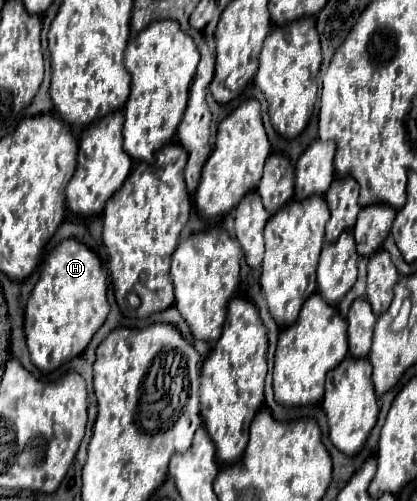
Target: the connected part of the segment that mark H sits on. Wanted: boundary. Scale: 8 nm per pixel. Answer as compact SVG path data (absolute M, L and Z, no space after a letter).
M74 238L60 242L46 256L40 280L26 304L24 332L32 364L48 374L64 362L80 356L94 332L104 324L108 312L108 270L100 258L86 244Z

